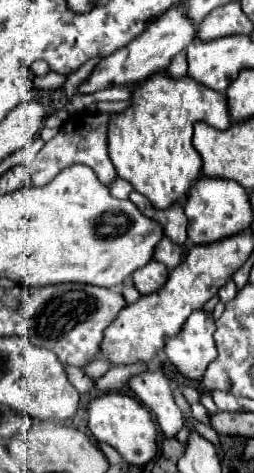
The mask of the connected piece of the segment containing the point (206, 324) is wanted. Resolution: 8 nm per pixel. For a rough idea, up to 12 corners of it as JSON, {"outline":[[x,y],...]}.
{"outline":[[191,312],[163,352],[189,380],[217,358],[215,320]]}

